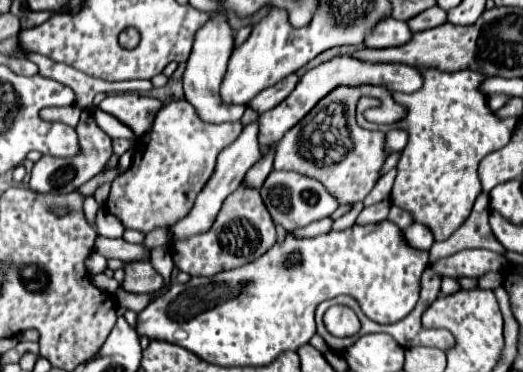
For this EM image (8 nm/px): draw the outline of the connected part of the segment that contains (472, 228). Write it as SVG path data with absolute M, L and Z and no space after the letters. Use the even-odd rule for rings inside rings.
M482 192L475 200L471 216L461 224L461 228L455 230L451 238L447 238L443 242L435 242L431 246L431 250L429 250L431 262L435 262L443 256L451 256L466 248L484 248L505 254L505 248L497 242L497 238L493 236L491 226L489 226L489 210L491 210L489 202L489 194ZM489 234L491 234L491 238L489 238Z

